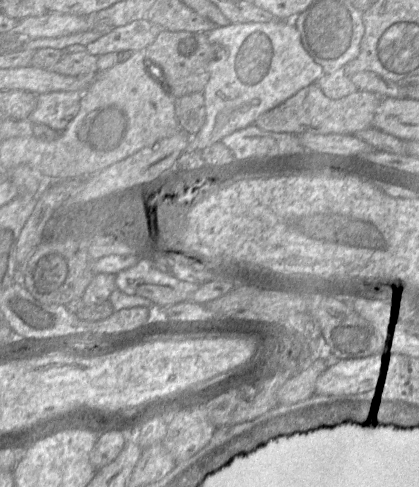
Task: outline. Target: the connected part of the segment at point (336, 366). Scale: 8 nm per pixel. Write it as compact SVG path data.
M370 355L331 361L316 380L315 393L350 395L371 390L384 378L384 362L390 359L396 358Z

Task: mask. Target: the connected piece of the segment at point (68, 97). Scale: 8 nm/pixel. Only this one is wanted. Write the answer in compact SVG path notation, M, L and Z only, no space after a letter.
M56 91L37 95L37 105L29 116L29 123L45 124L62 132L80 109L82 93Z

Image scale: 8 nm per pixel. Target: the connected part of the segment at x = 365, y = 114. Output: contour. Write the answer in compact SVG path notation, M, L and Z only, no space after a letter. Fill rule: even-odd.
M310 84L280 105L260 115L254 125L277 133L301 134L312 131L322 134L355 135L357 132L370 128L381 97L369 91L357 90L340 99L330 99L316 84Z

